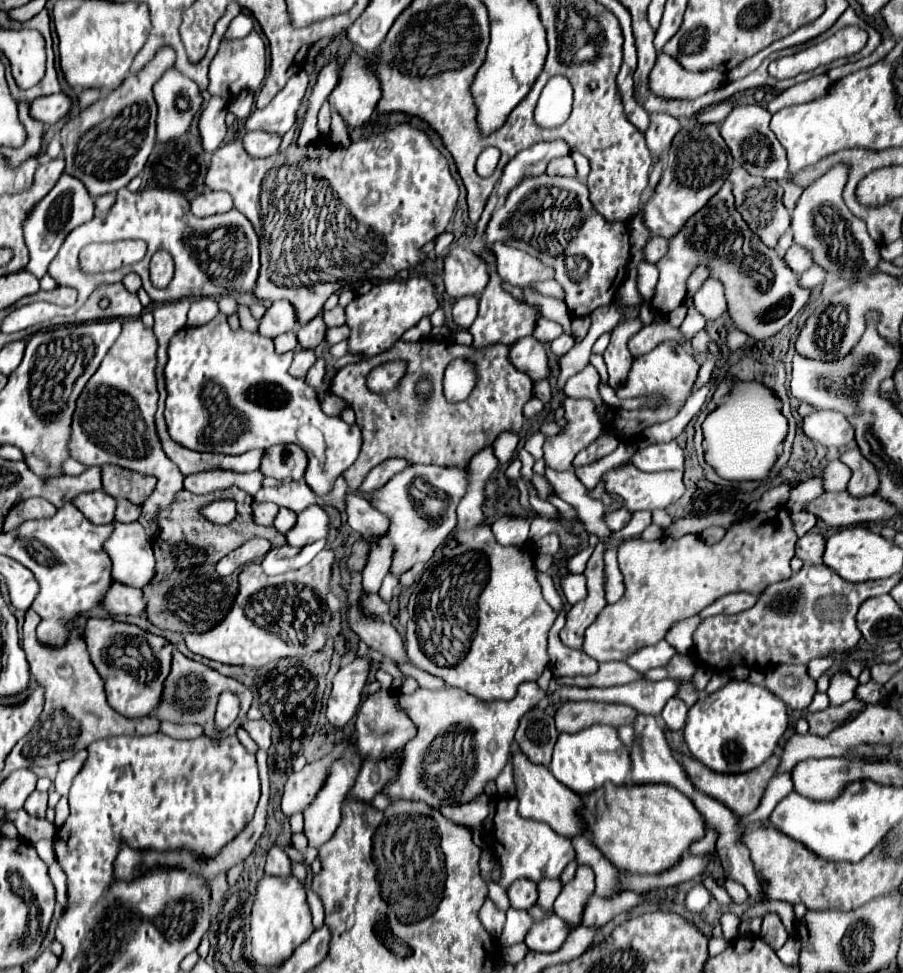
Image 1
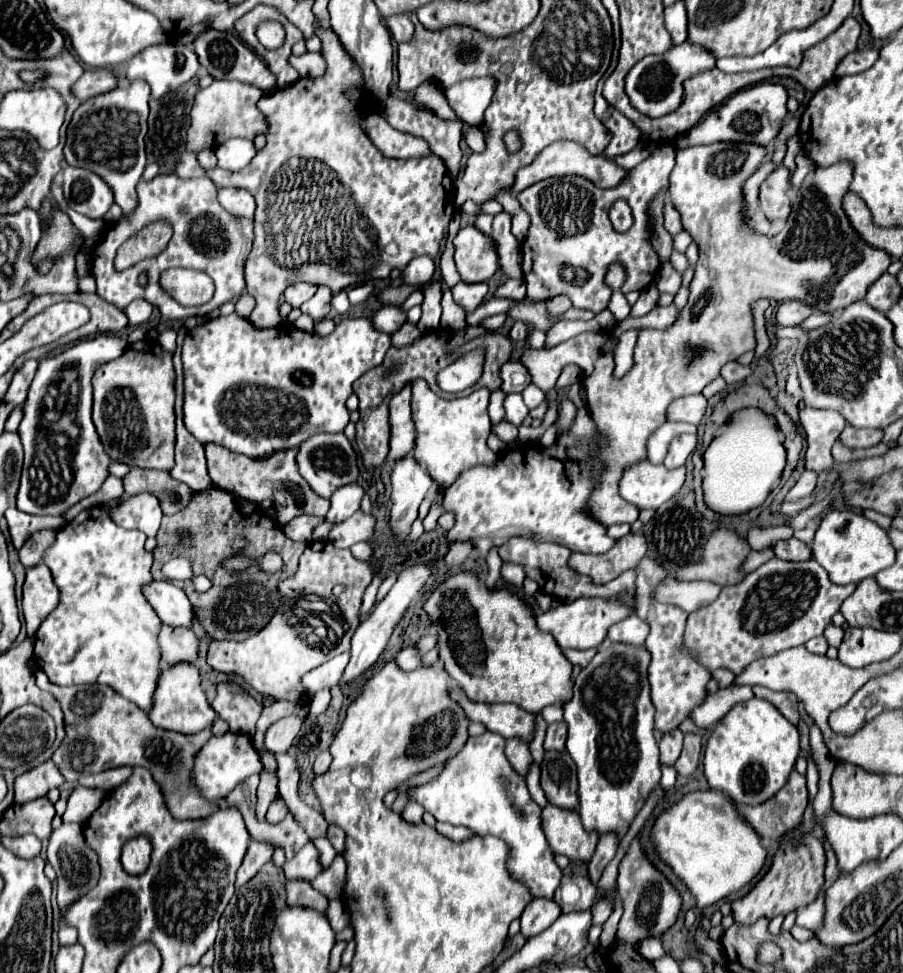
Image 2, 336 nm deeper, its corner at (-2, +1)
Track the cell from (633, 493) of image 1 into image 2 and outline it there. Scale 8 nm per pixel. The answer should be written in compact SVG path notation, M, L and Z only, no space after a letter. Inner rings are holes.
M648 458L632 464L620 478L620 496L630 504L644 508L658 508L676 496L686 480L686 468L668 470L662 464L652 464Z

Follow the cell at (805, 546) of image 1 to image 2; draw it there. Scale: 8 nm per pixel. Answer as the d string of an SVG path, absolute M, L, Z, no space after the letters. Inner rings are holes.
M788 538L788 540L778 540L774 546L776 558L780 560L810 560L812 550L798 538Z

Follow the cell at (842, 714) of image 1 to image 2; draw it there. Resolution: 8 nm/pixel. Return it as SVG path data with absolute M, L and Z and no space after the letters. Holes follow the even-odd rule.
M754 686L754 696L764 698L770 704L774 704L782 712L782 716L786 720L790 720L794 726L798 726L800 712L798 712L798 700L796 700L794 694L790 694L790 692L774 692L774 690L768 690L764 686Z

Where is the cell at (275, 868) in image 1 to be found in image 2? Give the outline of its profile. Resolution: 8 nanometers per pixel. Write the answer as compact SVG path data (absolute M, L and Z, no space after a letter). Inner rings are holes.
M286 880L286 900L292 906L308 906L320 912L324 912L328 906L328 898L322 892L316 892L310 882L304 880Z

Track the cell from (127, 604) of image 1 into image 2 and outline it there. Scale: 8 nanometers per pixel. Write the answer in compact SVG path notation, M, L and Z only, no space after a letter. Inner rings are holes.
M162 624L158 644L160 644L160 656L164 664L196 660L198 638L190 628L168 628L168 624Z

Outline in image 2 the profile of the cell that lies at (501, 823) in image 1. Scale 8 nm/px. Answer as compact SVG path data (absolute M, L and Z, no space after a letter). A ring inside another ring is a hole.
M484 732L478 738L470 738L460 754L456 754L446 768L428 784L412 788L412 800L424 806L426 812L430 812L438 822L448 822L454 826L466 826L476 836L496 836L504 840L510 848L508 856L508 872L514 880L524 884L532 896L546 896L552 898L554 890L560 884L562 870L554 862L554 854L544 838L544 832L540 830L540 806L530 798L524 778L514 772L510 762L504 756L504 738L500 734Z

